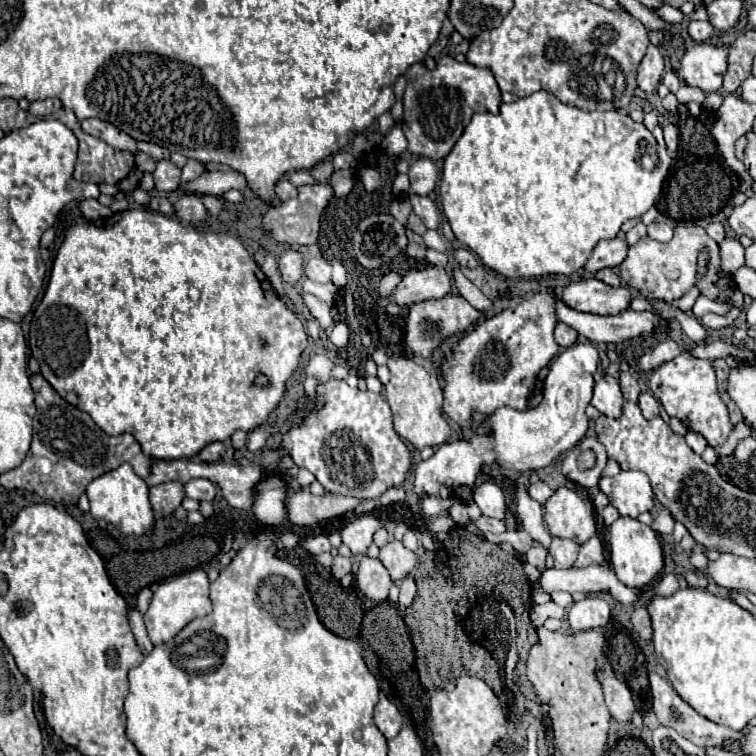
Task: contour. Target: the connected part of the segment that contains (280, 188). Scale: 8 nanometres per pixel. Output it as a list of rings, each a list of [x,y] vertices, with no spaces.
[[[283,176],[277,182],[277,194],[281,200],[289,200],[289,198],[295,198],[295,194],[299,194],[299,188],[287,176]]]

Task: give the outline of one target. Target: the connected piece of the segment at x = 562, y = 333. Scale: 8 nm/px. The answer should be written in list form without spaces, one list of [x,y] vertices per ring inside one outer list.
[[[557,324],[555,326],[555,342],[563,348],[571,346],[573,342],[577,342],[577,332],[573,328],[569,328],[567,324]]]

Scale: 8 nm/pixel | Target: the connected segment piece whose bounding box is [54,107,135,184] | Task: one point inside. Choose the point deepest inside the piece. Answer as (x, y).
(97, 161)

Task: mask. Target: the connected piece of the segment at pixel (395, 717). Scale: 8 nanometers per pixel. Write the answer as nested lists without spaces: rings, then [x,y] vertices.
[[[381,694],[381,700],[379,704],[375,706],[375,726],[381,730],[381,734],[391,740],[399,734],[401,730],[401,724],[403,724],[403,718],[397,710],[397,706],[393,702],[389,702],[383,694]]]

